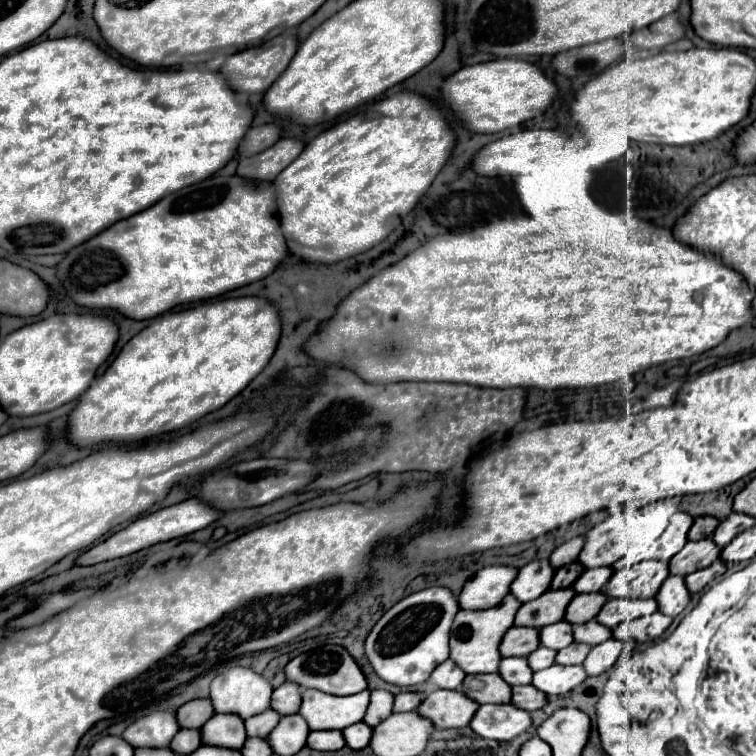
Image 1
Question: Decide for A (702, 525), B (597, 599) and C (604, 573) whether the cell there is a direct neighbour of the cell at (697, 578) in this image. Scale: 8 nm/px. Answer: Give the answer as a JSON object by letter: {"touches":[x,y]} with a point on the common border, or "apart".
{"A":"apart","B":"apart","C":"apart"}

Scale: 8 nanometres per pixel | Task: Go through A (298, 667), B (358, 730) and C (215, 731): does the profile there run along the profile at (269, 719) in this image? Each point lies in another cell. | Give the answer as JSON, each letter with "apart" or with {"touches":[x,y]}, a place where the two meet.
{"A":"apart","B":"apart","C":{"touches":[244,729]}}

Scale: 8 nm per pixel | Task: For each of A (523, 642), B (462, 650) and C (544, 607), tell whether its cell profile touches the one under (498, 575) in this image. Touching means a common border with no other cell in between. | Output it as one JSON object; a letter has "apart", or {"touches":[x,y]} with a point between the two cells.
{"A":"apart","B":{"touches":[485,608]},"C":"apart"}

